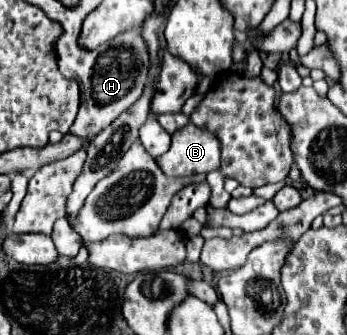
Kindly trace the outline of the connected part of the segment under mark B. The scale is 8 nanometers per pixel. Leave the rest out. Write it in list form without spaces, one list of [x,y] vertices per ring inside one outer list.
[[[187,123],[173,141],[167,153],[159,159],[159,167],[169,177],[185,177],[189,173],[209,173],[219,169],[219,139],[209,129],[199,129]]]

